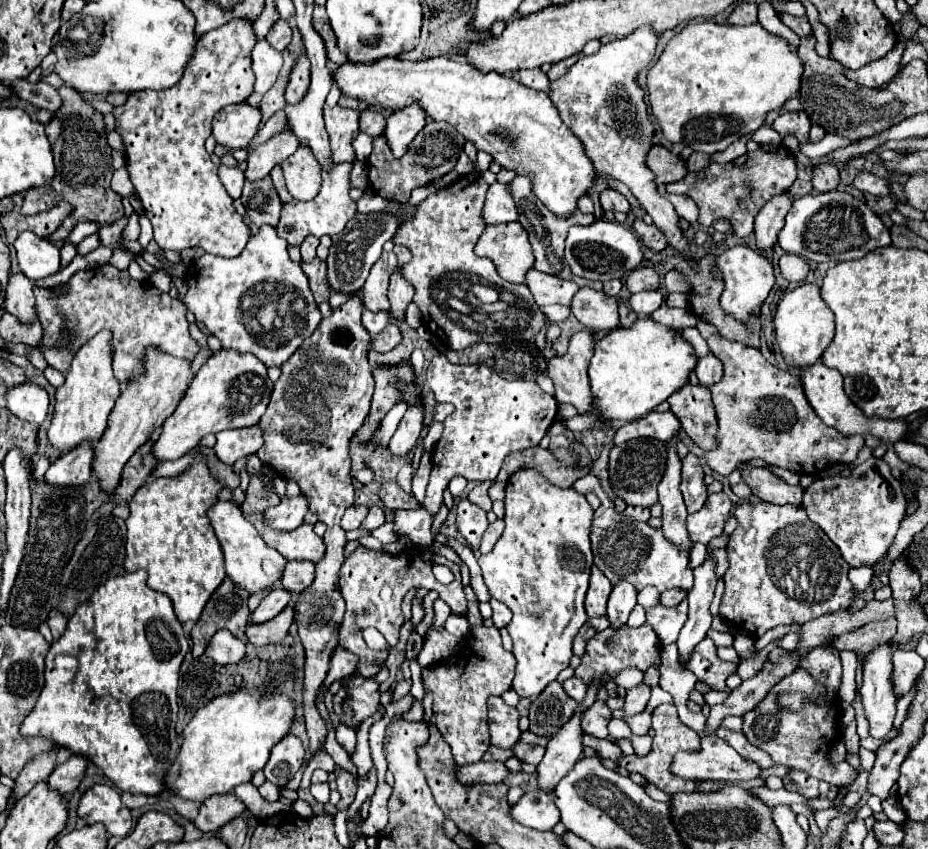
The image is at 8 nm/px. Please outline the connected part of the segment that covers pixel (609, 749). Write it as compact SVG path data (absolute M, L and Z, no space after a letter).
M584 735L582 737L582 743L584 745L588 745L588 747L592 747L602 759L610 759L610 761L620 761L622 759L622 751L620 751L620 747L618 745L614 745L614 743L610 743L608 739L596 739L596 737L590 737L590 735Z

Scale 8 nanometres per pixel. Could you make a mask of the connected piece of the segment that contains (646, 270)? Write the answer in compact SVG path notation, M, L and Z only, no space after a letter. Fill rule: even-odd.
M638 267L626 277L626 287L628 287L630 293L660 289L662 287L662 277L652 267Z

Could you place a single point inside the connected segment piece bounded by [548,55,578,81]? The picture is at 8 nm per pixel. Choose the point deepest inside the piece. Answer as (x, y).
(558, 69)

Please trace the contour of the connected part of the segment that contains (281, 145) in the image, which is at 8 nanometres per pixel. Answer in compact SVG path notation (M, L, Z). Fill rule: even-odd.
M284 129L280 133L276 133L274 137L270 137L270 141L250 149L248 153L248 169L246 169L246 179L248 181L258 181L262 177L266 177L274 165L280 165L284 159L288 159L296 149L300 147L298 137Z

